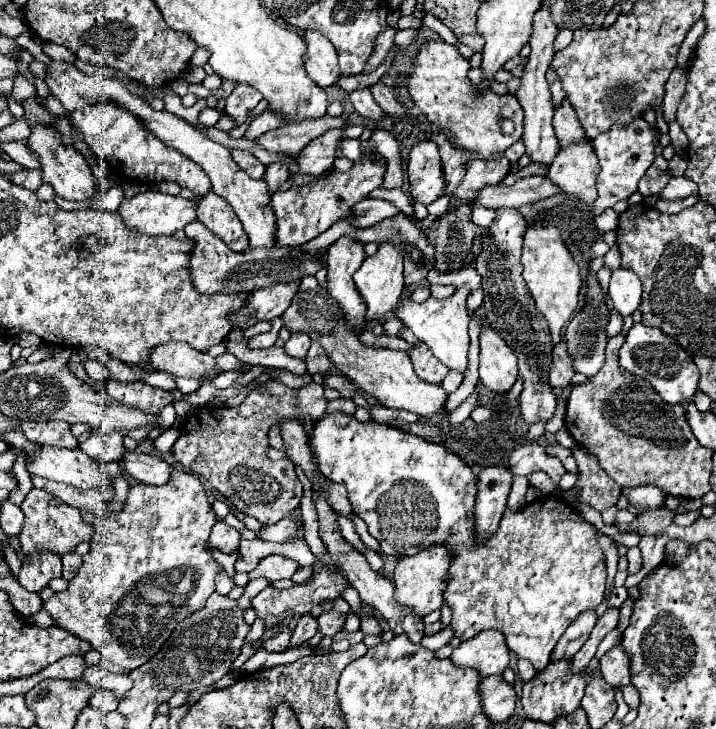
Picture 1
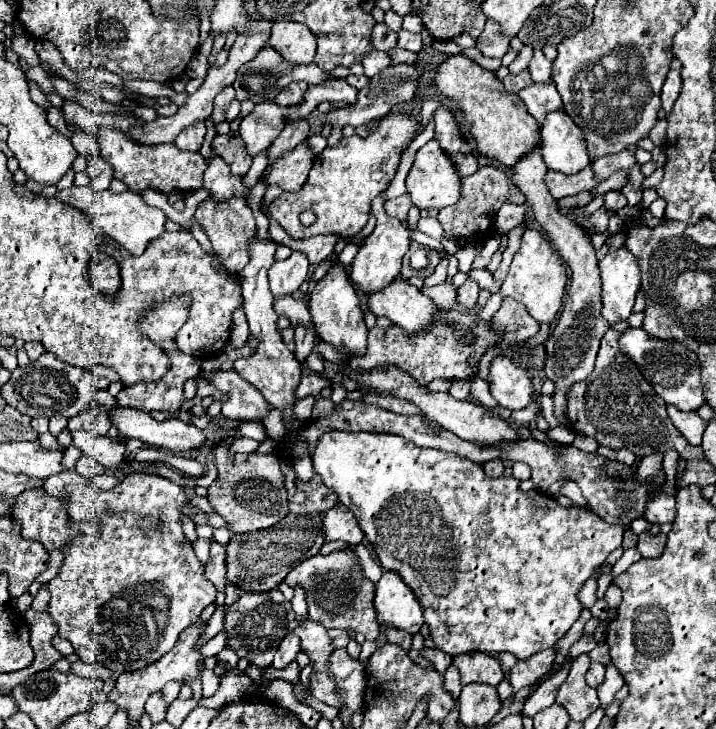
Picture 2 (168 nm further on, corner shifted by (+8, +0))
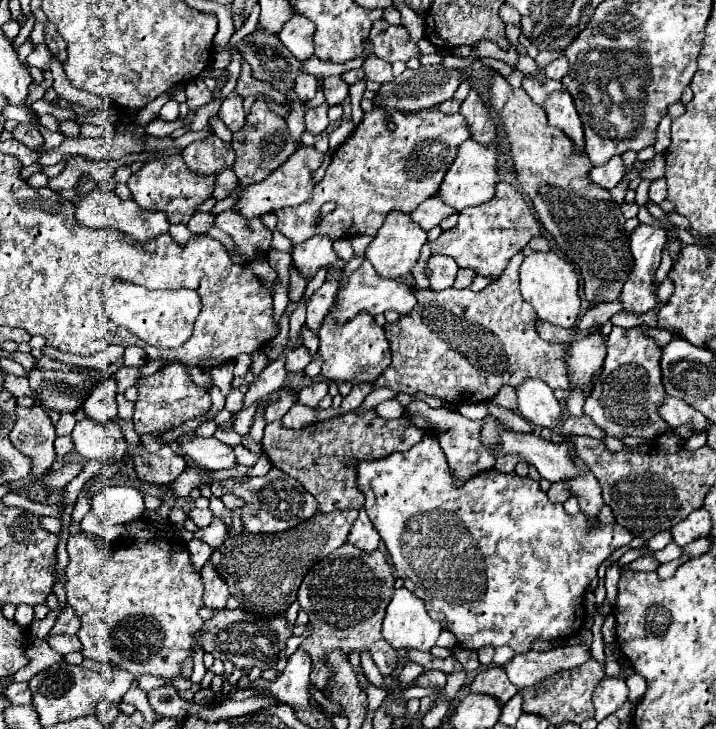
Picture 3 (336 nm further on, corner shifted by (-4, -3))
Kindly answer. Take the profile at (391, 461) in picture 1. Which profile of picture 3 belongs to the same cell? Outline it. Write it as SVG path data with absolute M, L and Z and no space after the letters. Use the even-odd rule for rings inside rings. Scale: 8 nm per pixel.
M426 433L424 439L406 453L392 453L386 459L378 459L378 461L372 461L372 463L368 463L368 461L360 463L358 465L358 487L366 495L366 513L372 521L372 525L376 527L376 531L380 533L382 541L386 543L386 549L392 557L392 565L396 569L396 575L404 579L404 587L410 589L414 595L418 595L426 603L426 611L428 611L428 615L432 615L432 619L436 619L444 629L448 629L450 633L456 635L460 647L472 649L472 651L484 647L484 645L492 645L492 647L508 645L516 653L526 653L526 651L530 651L530 643L534 639L552 641L552 639L562 639L562 637L578 633L582 623L584 623L584 617L582 617L582 613L584 613L584 591L590 587L592 579L596 577L598 567L616 549L620 549L620 547L624 547L632 541L632 533L628 529L620 527L618 523L614 523L614 525L602 525L600 523L598 527L594 527L594 539L592 539L592 533L586 527L586 517L582 513L568 515L564 511L562 503L552 503L546 497L546 493L540 489L538 481L534 481L530 477L518 477L516 473L502 475L496 469L492 469L492 471L484 471L484 473L472 477L460 489L454 487L454 479L452 479L450 467L446 463L444 451L442 451L442 447L438 445L438 441L432 433Z

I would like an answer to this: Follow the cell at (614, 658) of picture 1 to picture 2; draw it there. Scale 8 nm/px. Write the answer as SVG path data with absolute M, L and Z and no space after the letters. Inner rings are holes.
M592 662L590 668L588 668L588 672L586 672L586 682L592 688L598 688L604 682L604 674L606 674L606 666L598 664L598 662Z

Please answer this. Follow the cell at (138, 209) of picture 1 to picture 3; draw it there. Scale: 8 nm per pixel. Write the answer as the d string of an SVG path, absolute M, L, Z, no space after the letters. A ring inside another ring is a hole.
M94 187L90 193L82 195L80 201L76 203L76 221L80 225L86 227L94 227L94 229L102 229L102 227L112 227L118 229L130 237L134 237L136 241L148 241L160 233L166 233L170 223L166 219L164 213L160 211L144 211L136 205L134 199L120 199L116 197L116 193L112 191L104 191L100 187Z

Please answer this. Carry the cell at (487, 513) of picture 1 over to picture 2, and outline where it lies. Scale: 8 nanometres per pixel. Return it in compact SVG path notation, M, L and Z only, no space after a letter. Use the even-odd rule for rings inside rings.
M490 460L490 464L484 464L484 474L488 478L500 478L502 470L504 470L504 462L502 460Z

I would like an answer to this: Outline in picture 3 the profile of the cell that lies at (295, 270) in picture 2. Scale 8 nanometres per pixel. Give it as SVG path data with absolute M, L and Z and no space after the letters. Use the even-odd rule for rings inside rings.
M314 235L312 239L294 245L292 259L304 277L314 275L320 267L330 267L338 261L332 249L332 239L328 235Z

